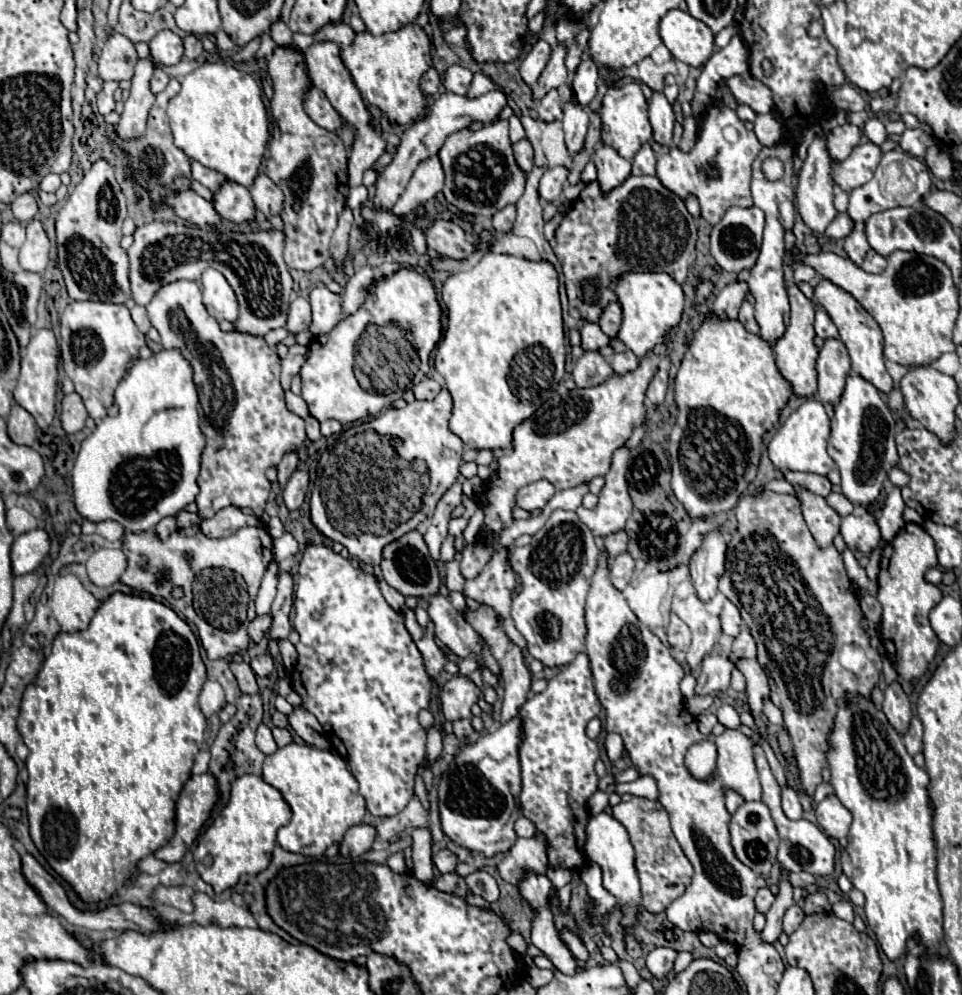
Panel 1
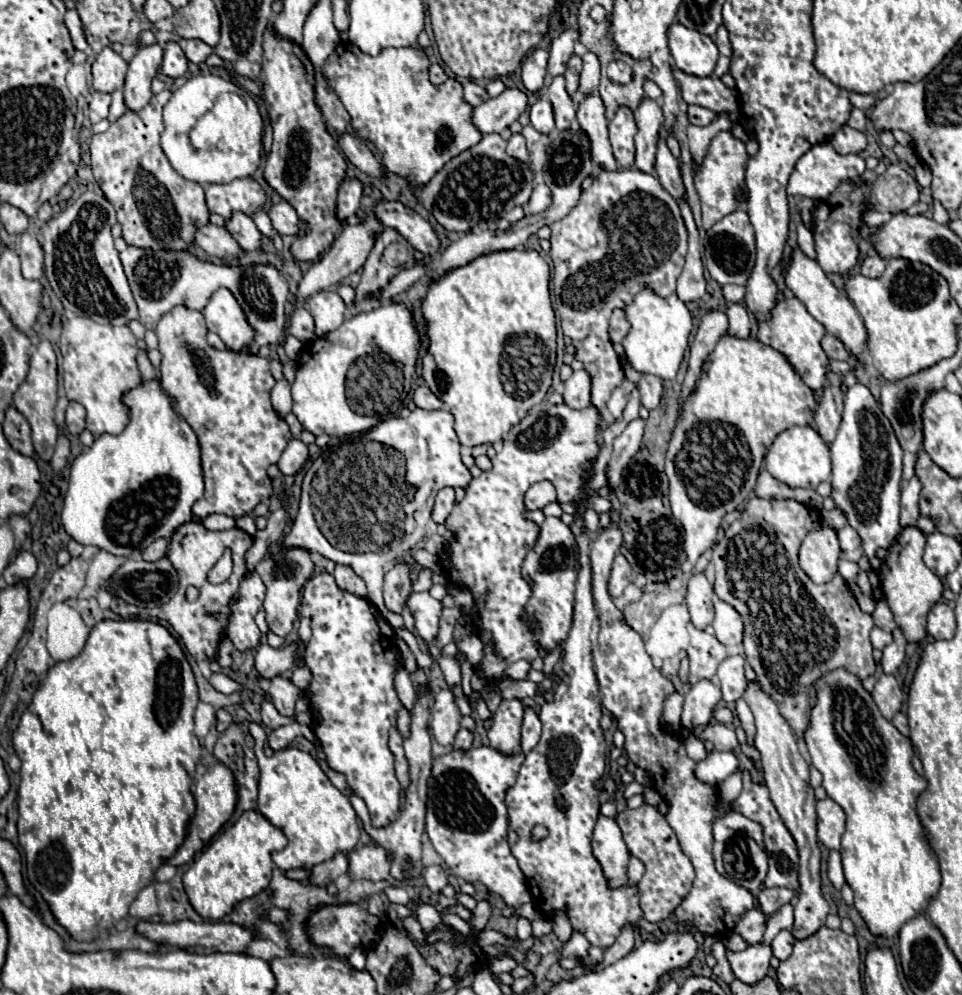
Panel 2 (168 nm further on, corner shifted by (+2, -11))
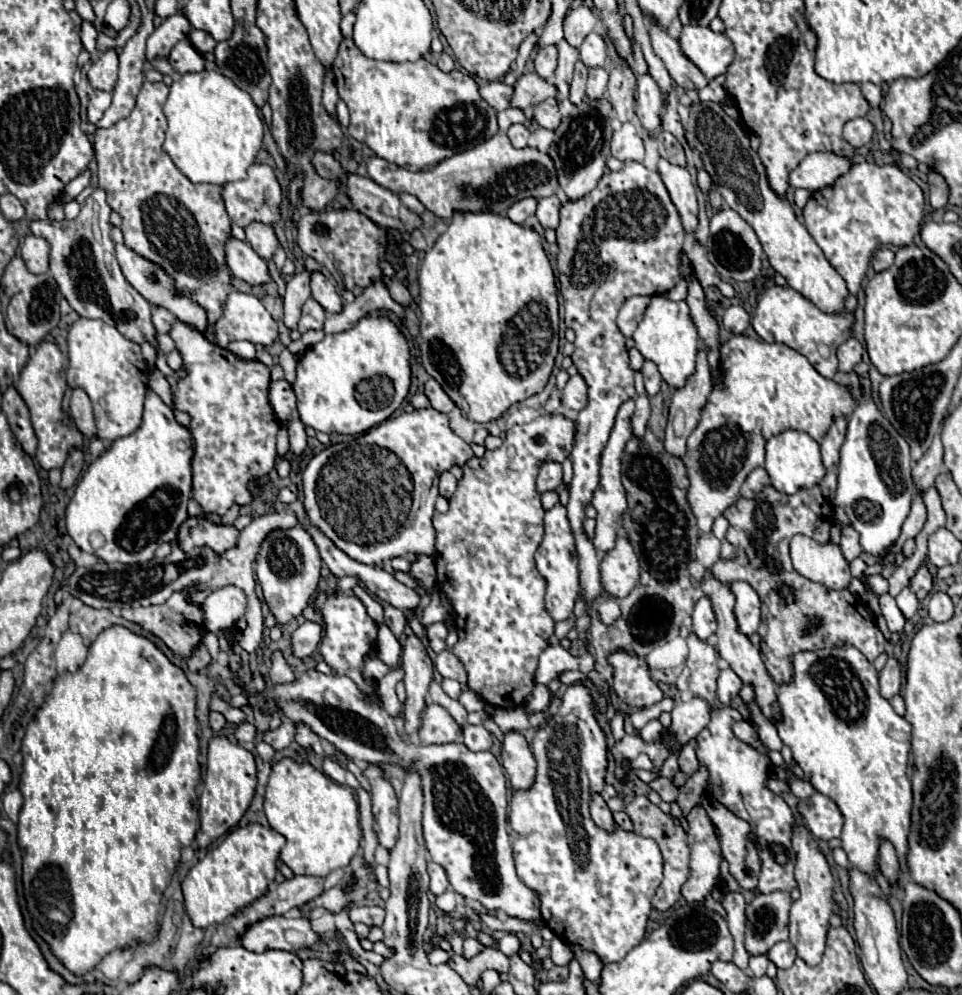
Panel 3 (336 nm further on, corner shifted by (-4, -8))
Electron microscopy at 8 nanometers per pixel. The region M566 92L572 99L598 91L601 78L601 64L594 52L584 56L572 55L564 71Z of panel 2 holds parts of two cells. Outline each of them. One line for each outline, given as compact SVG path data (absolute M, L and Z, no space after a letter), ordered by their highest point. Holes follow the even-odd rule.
M586 52L581 57L583 69L579 78L579 90L581 95L598 91L601 78L601 64L594 52Z
M572 55L570 61L568 61L566 71L564 71L563 74L565 79L566 92L568 92L568 95L575 100L581 97L579 90L579 78L581 69L583 69L581 57Z

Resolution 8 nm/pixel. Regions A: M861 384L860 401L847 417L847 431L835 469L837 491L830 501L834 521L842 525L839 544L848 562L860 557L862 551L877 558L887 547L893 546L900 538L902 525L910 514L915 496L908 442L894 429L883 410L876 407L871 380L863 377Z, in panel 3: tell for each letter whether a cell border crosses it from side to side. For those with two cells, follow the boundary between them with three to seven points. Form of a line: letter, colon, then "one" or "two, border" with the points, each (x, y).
A: two, border (842, 526), (849, 524), (858, 533), (859, 542), (863, 550)

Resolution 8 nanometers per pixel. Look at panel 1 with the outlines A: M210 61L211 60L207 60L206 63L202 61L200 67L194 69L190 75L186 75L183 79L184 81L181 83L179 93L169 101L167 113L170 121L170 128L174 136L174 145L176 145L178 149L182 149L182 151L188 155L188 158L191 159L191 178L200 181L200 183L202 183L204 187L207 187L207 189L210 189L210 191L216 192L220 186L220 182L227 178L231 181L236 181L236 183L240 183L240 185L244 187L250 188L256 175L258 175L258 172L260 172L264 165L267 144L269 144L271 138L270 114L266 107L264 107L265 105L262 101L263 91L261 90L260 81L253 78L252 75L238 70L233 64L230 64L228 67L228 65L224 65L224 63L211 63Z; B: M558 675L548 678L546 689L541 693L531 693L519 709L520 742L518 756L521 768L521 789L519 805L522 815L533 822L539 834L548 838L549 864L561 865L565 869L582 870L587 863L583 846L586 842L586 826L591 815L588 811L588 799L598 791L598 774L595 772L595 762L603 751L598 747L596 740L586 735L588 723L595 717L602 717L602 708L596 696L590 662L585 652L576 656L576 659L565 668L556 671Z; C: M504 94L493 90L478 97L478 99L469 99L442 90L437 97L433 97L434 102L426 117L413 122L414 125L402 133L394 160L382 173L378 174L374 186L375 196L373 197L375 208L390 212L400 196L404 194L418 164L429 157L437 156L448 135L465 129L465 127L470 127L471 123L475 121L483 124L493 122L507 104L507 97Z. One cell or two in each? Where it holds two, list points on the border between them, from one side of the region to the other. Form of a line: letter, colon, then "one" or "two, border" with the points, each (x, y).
A: two, border (191, 160), (197, 160), (227, 177)
B: one
C: one

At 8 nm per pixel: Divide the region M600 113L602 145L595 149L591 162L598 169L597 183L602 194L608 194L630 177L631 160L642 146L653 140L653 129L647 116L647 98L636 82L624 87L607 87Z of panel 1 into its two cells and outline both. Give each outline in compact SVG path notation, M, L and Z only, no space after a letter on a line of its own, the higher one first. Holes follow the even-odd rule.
M636 82L628 83L624 87L607 87L600 113L602 144L614 149L619 157L631 161L642 146L653 140L653 129L647 116L647 98Z
M602 144L591 156L591 162L598 169L597 183L602 194L617 189L631 174L631 161L619 157L614 149Z

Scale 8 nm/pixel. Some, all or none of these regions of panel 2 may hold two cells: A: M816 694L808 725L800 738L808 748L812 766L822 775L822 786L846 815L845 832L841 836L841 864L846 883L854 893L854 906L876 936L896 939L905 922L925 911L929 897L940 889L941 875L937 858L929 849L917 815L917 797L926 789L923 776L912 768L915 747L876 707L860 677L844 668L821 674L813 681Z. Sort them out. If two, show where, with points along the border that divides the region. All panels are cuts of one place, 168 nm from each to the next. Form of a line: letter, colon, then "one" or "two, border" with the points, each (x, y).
A: one

